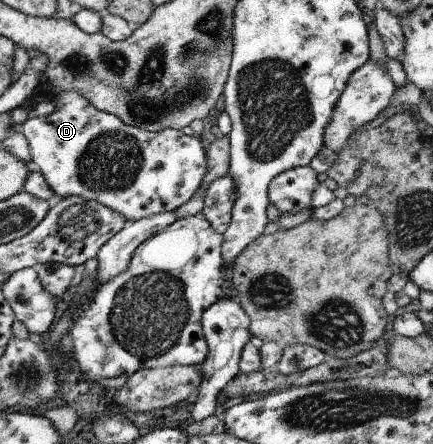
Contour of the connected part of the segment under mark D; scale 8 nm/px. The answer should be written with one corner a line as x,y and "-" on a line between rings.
76,90
56,95
52,98
55,110
51,114
43,118
31,117
17,130
26,138
32,166
41,173
56,199
78,196
86,201
99,202
121,214
126,221
136,221
171,212
195,194
206,171
206,158
204,148
193,135
177,129
151,132
123,124
117,116
93,108

